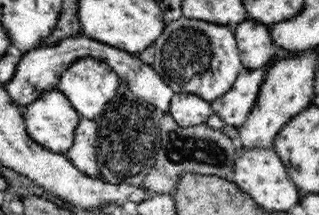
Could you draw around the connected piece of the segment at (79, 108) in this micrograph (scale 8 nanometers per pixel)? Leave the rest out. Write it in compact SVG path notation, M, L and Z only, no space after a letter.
M87 56L74 62L66 71L63 71L57 90L71 102L80 118L94 121L102 113L109 99L117 94L120 78L107 63Z

